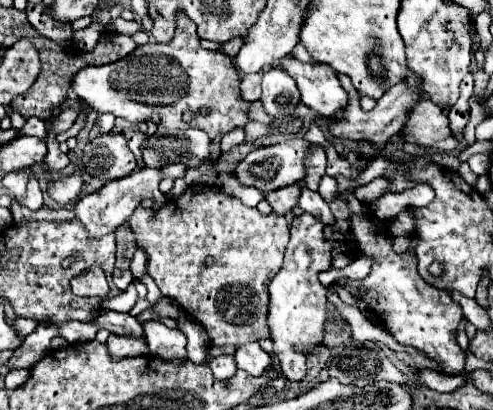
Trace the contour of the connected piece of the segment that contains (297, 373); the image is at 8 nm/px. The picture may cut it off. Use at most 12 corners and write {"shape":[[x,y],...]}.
{"shape":[[310,214],[290,228],[268,286],[282,374],[306,378],[324,338],[332,248]]}

